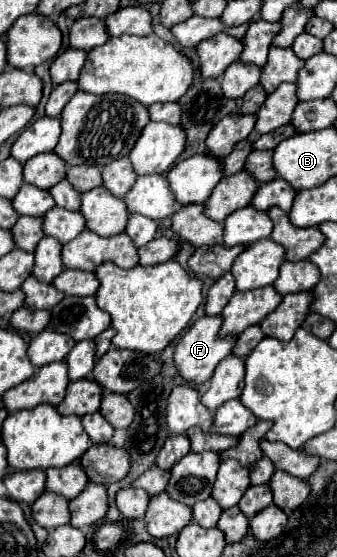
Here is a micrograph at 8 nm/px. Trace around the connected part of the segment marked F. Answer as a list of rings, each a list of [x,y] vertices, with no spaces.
[[[202,316],[202,318],[196,320],[196,322],[188,328],[188,332],[178,340],[178,344],[176,344],[176,348],[174,348],[174,366],[176,366],[176,370],[178,370],[178,374],[180,374],[180,378],[182,378],[184,382],[196,384],[196,386],[204,384],[204,382],[212,376],[216,364],[230,354],[236,338],[228,336],[228,338],[222,338],[222,340],[220,340],[220,338],[218,338],[220,324],[222,324],[222,318],[220,318],[220,316]]]

